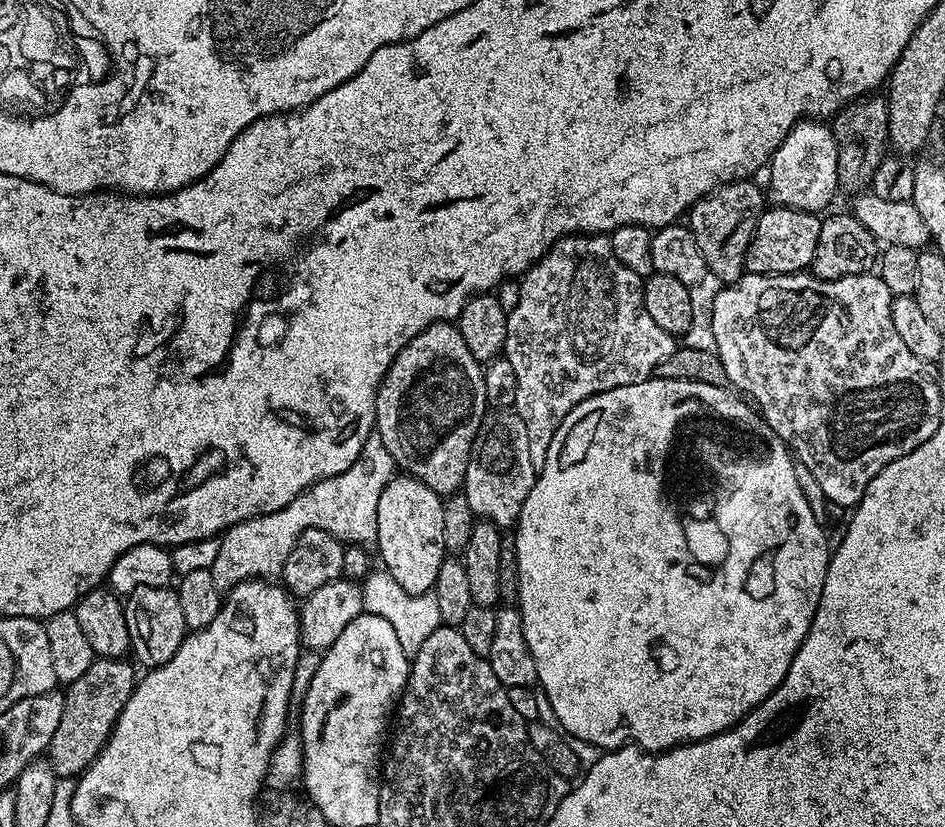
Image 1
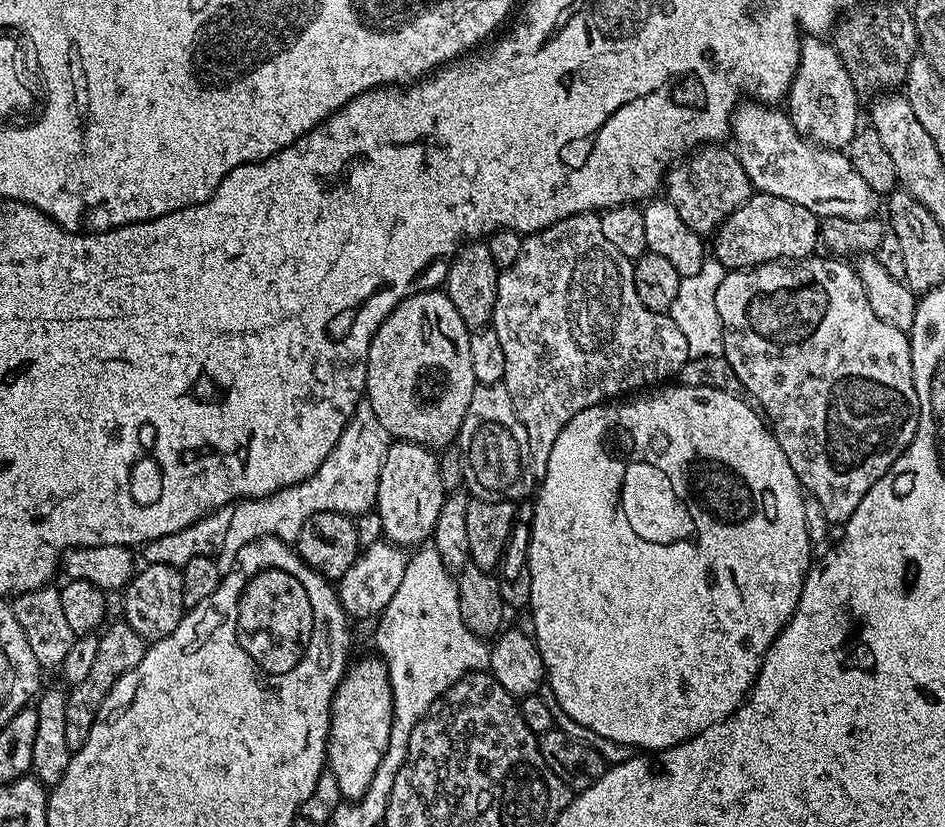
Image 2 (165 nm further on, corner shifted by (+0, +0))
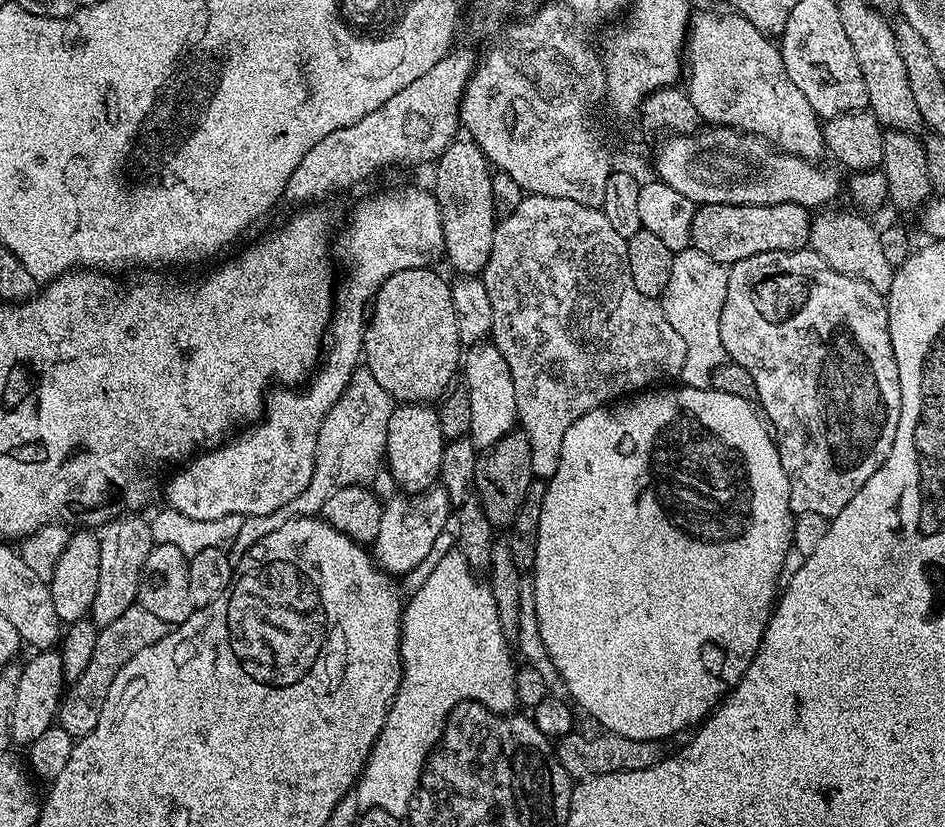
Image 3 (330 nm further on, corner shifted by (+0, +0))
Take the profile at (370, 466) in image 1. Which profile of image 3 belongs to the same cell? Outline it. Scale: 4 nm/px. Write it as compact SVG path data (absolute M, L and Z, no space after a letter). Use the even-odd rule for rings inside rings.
M366 366L357 368L352 383L338 398L318 430L316 465L311 491L342 490L351 484L367 485L381 471L386 457L386 430L394 407L392 396L378 386L378 378Z

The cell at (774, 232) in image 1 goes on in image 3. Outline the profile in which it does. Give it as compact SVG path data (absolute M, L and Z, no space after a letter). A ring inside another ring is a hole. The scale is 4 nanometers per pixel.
M782 202L781 204L701 204L697 207L692 223L692 244L704 252L714 262L731 266L742 258L767 252L798 252L808 244L808 235L812 230L813 217L809 209L801 204Z

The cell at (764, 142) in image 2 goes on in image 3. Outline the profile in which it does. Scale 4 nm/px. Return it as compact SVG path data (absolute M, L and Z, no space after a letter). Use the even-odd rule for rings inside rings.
M704 12L690 24L690 35L686 40L686 64L692 69L686 72L686 93L695 110L702 118L708 119L709 116L713 125L738 128L741 132L759 136L784 152L801 156L804 160L819 161L819 156L826 152L821 117L816 115L810 102L806 102L806 94L794 85L786 71L779 45L740 13L725 13Z

